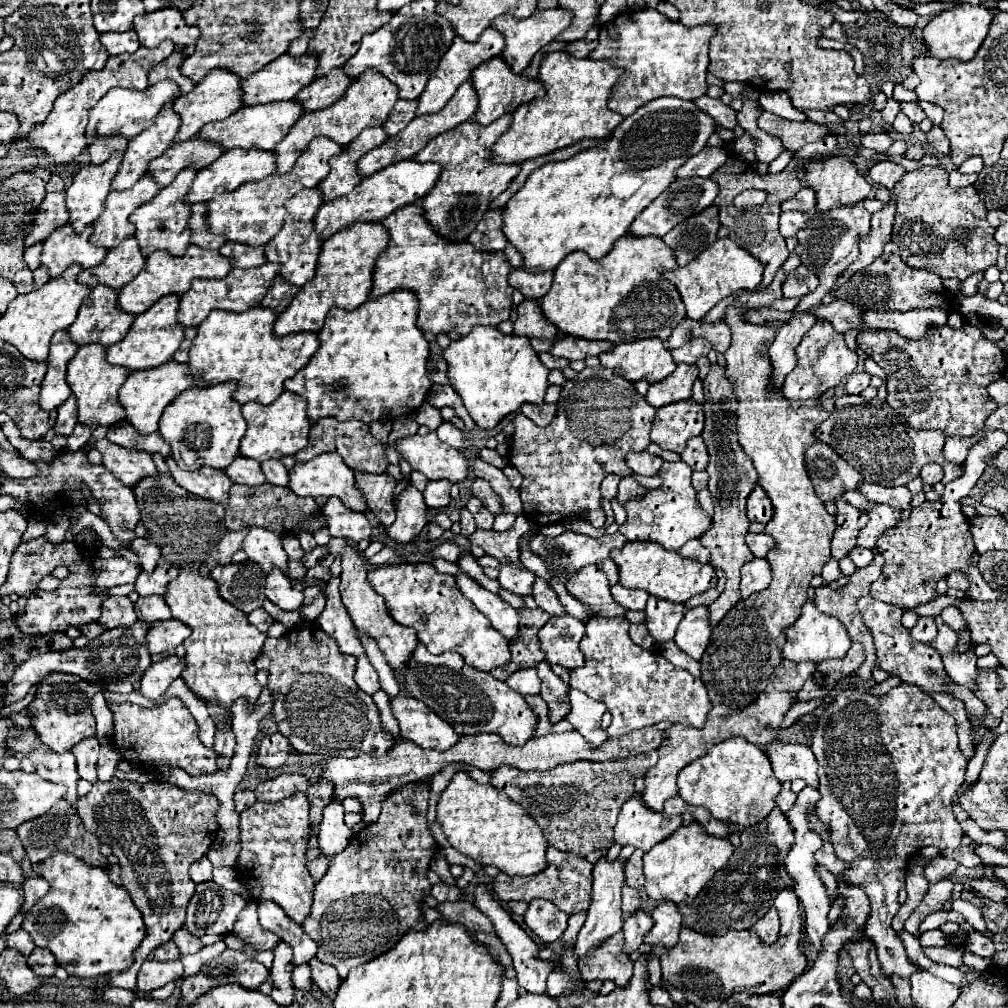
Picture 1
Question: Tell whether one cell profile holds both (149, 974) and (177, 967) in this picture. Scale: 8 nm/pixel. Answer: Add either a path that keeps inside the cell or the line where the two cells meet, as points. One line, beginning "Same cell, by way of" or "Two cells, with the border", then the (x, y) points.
Same cell, by way of (156, 969)

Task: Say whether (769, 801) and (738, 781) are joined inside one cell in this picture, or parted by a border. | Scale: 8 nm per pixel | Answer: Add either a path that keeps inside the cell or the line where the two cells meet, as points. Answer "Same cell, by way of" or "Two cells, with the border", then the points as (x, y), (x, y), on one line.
Same cell, by way of (751, 793)

